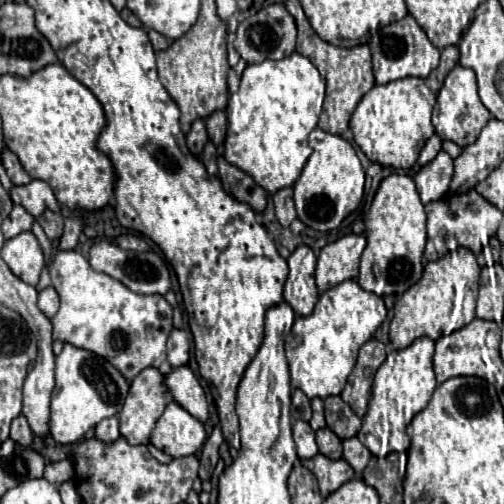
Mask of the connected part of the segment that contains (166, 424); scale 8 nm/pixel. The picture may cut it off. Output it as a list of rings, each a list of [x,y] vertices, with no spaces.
[[[169,402],[151,432],[151,442],[173,458],[197,454],[205,438],[207,434],[203,424],[187,410],[183,410],[177,402]]]

